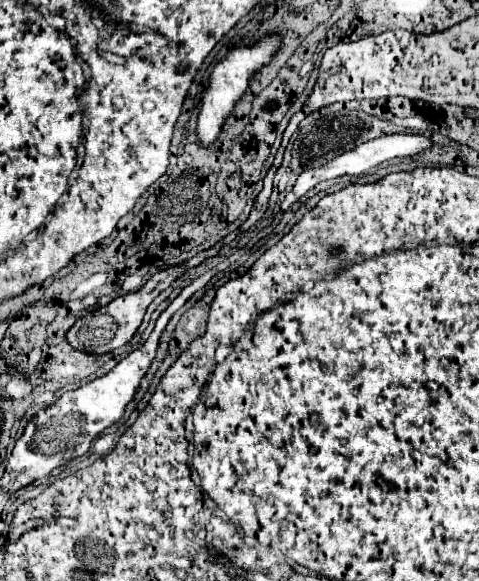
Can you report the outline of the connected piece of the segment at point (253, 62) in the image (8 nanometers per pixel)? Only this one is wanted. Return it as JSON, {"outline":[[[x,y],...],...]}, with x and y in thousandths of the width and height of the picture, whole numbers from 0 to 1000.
{"outline":[[[564,60],[564,64],[551,64],[543,74],[526,77],[526,81],[501,81],[501,84],[484,84],[443,122],[443,136],[438,136],[438,150],[426,164],[426,174],[422,174],[422,191],[413,198],[413,243],[422,250],[438,250],[451,243],[468,208],[480,201],[493,174],[509,164],[509,157],[518,153],[518,143],[526,136],[526,129],[564,105],[564,98],[580,88],[585,81],[585,64],[580,60]]]}

